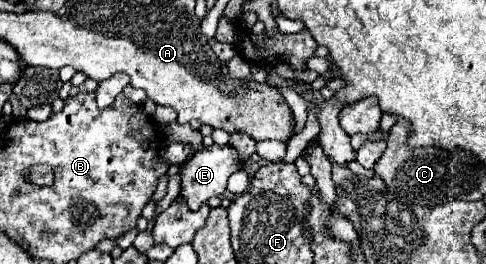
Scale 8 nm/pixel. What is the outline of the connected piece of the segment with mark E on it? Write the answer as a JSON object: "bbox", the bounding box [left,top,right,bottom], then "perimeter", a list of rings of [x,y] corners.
{"bbox":[180,146,238,210],"perimeter":[[[232,146],[200,148],[180,170],[180,196],[190,210],[198,210],[208,198],[222,196],[228,178],[238,170],[238,152]]]}

